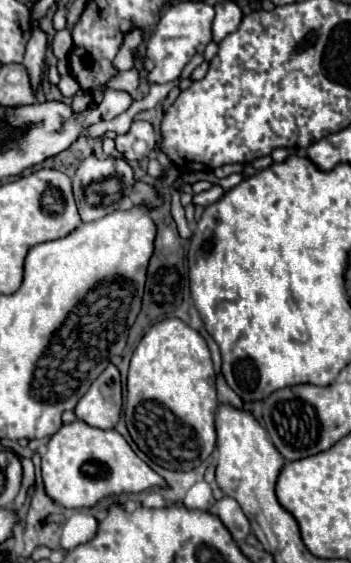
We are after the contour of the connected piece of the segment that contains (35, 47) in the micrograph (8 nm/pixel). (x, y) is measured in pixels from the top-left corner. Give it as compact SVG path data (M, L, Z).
M36 28L32 32L32 38L26 46L26 54L24 54L24 66L28 68L30 72L30 78L32 78L32 86L38 88L38 82L40 82L40 72L42 72L42 64L44 64L44 56L46 56L46 50L50 46L50 38L46 34L44 38L44 30L42 28Z

